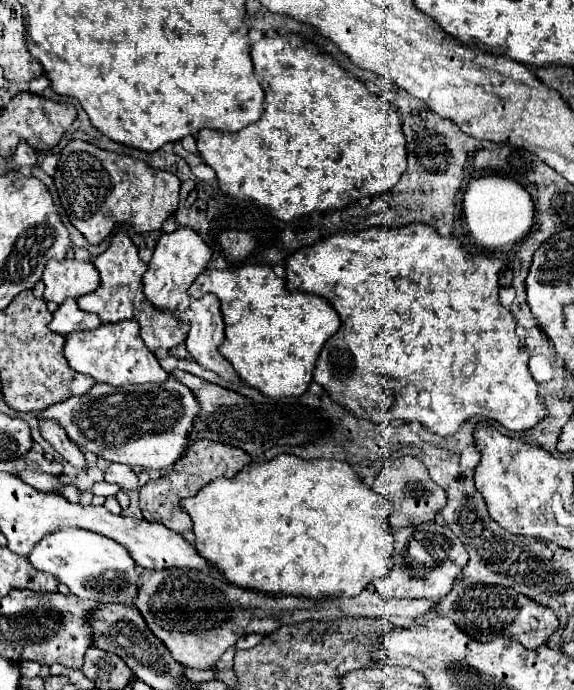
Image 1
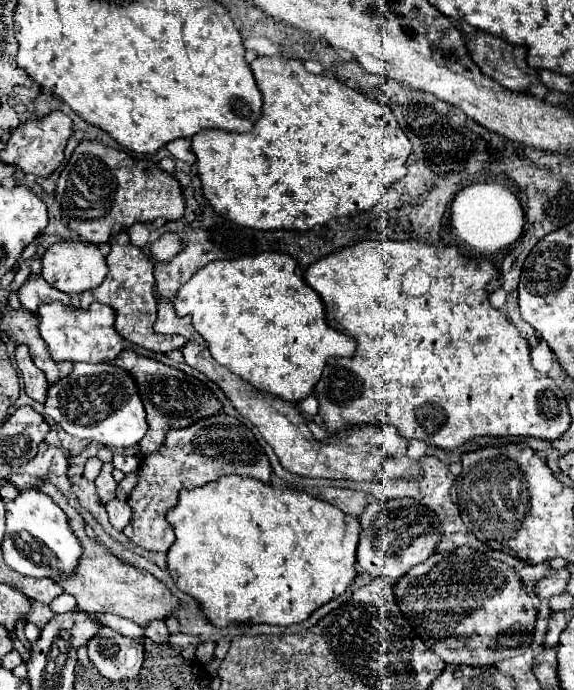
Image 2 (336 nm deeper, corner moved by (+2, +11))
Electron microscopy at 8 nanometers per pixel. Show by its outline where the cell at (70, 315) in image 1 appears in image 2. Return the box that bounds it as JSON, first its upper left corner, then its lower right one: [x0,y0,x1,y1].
[17,275,71,313]

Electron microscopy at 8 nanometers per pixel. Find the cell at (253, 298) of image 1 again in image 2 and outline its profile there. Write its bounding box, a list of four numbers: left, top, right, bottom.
[173,253,355,403]

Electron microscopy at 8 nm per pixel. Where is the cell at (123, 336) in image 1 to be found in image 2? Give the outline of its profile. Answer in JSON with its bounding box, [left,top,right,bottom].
[37,303,125,363]

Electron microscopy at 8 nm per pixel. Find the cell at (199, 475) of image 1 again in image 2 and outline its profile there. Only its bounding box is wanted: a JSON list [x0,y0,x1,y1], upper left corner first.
[123,413,271,551]

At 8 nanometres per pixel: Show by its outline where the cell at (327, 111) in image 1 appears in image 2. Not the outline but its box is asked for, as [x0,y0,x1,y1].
[191,57,411,231]

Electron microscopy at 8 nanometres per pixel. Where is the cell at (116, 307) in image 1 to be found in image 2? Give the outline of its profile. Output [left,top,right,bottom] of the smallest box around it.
[81,231,187,353]

